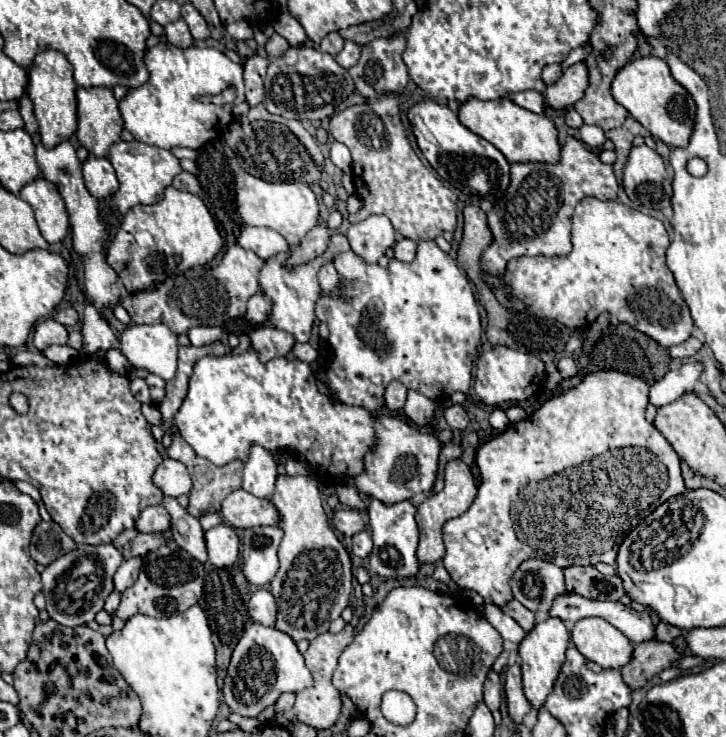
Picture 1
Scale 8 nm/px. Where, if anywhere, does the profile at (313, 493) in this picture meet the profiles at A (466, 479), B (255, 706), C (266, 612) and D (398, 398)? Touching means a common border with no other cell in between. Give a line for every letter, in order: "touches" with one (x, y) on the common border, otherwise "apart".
A: apart
B: touches (286, 633)
C: touches (276, 604)
D: apart

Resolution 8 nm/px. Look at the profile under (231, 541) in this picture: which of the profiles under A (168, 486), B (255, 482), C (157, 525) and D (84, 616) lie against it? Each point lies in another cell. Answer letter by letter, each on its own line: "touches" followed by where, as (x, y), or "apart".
A: apart
B: apart
C: apart
D: apart

